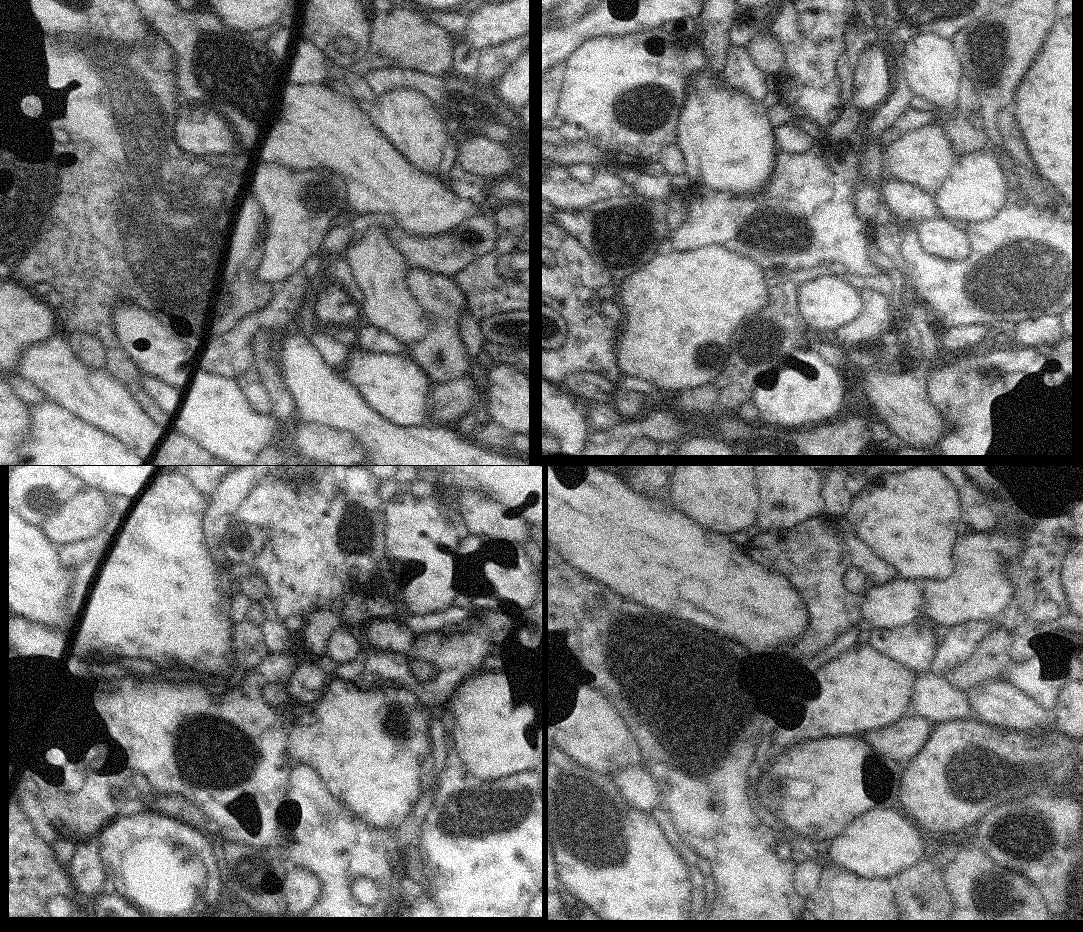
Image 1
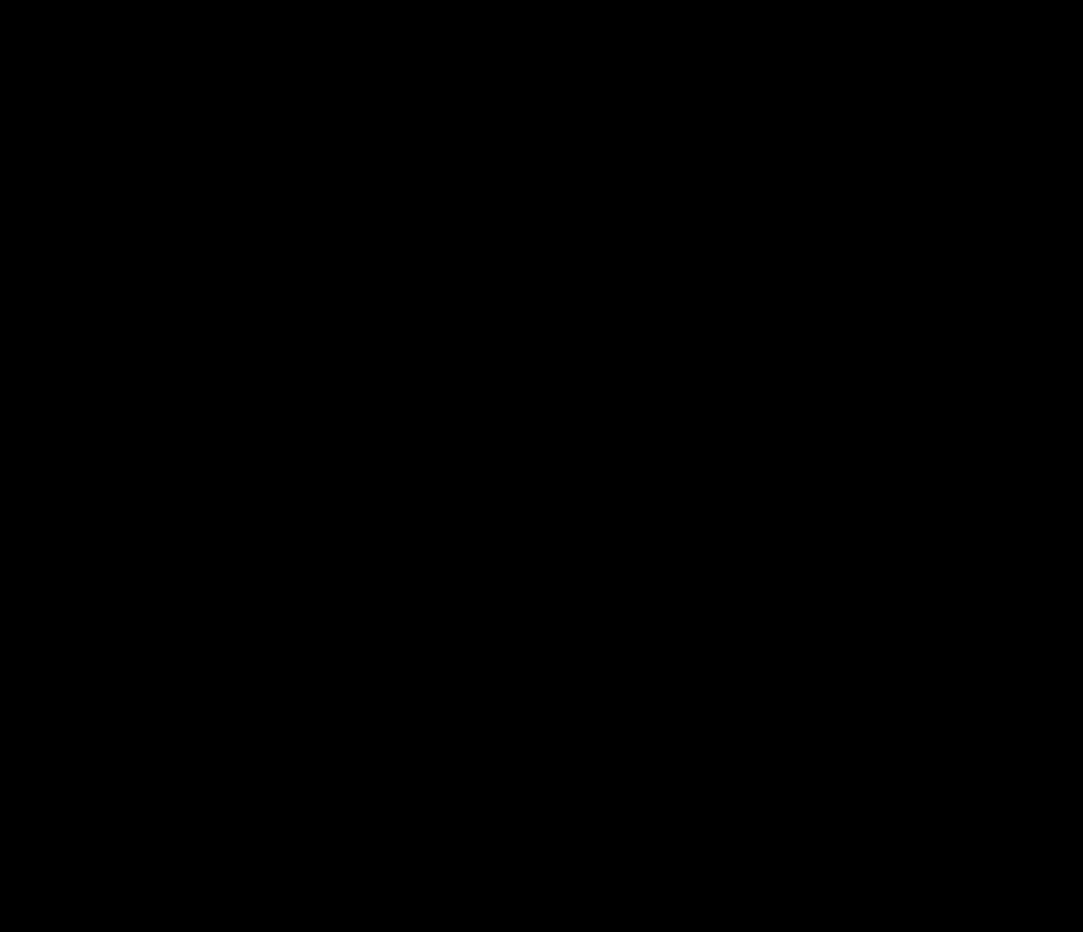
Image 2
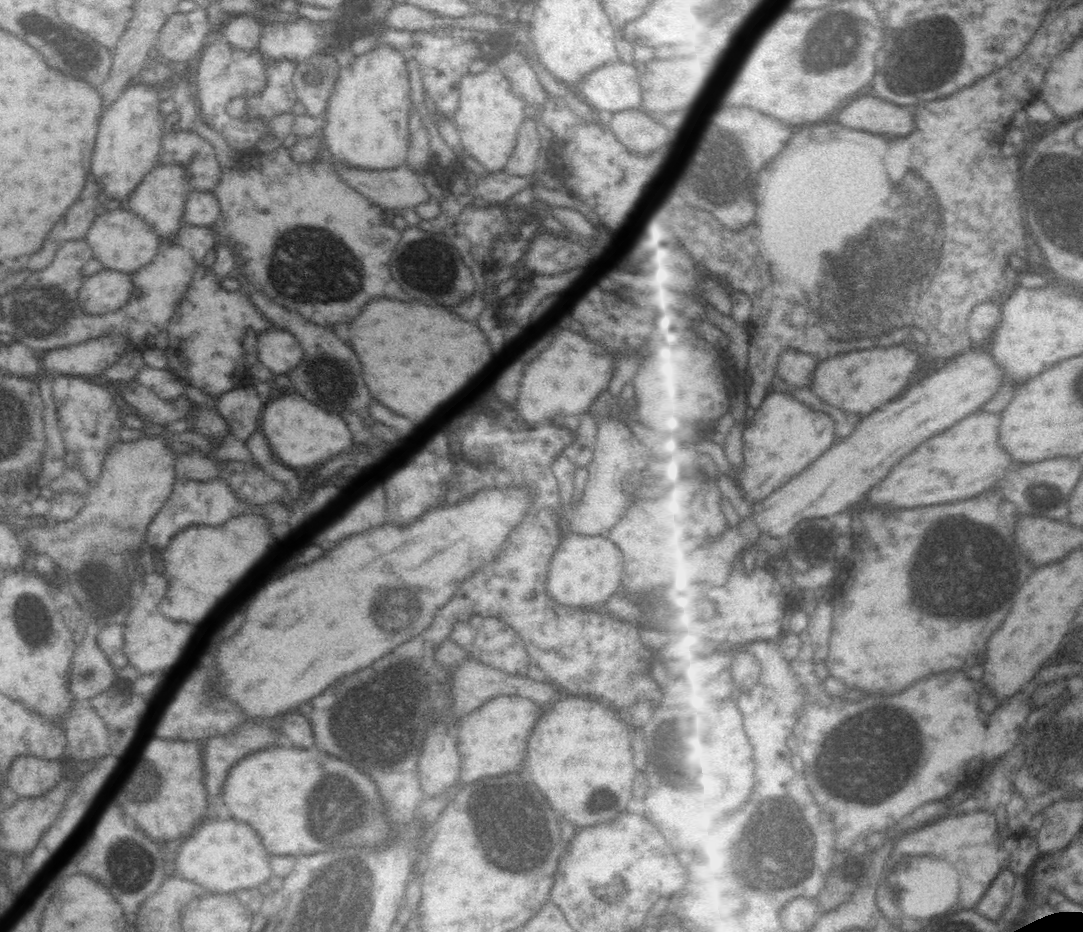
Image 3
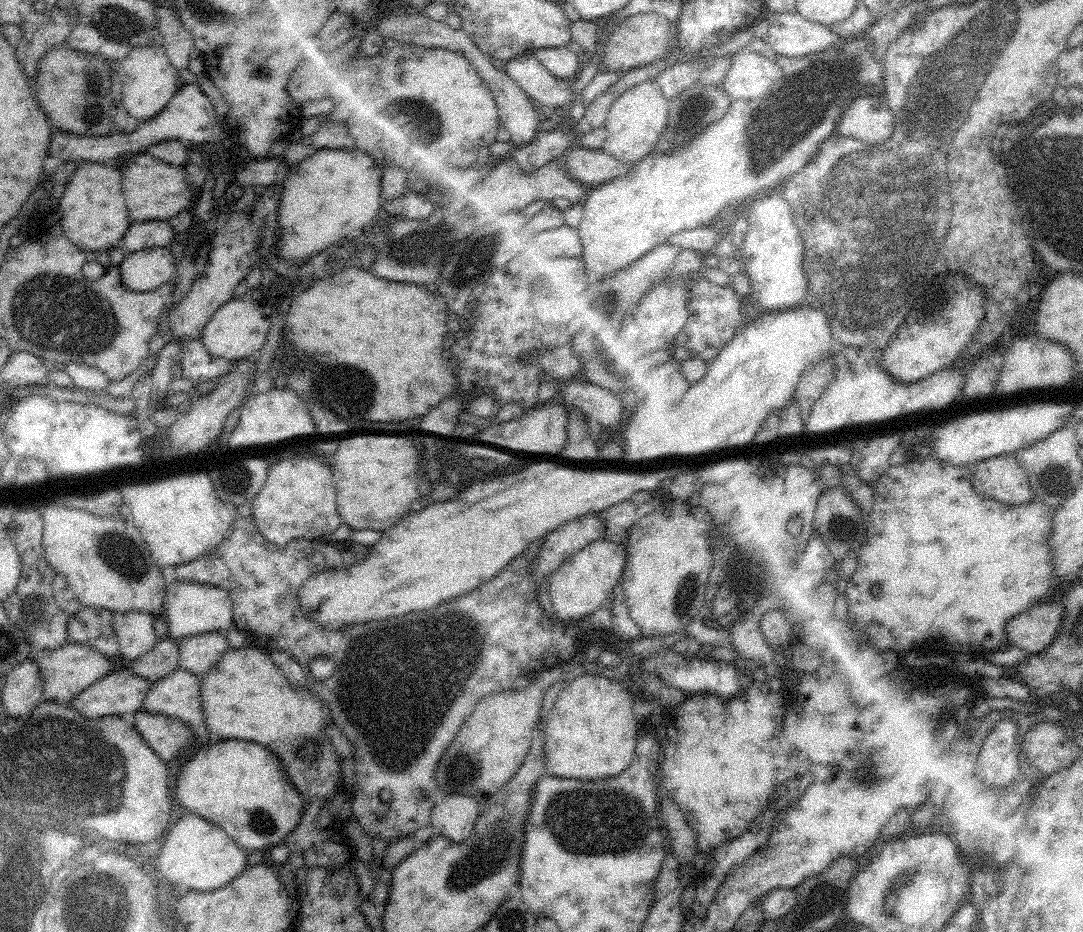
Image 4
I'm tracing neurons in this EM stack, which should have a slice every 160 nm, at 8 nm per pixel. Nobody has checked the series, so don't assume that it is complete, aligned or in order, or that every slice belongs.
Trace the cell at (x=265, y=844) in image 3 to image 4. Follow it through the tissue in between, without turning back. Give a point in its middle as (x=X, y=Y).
(x=244, y=790)

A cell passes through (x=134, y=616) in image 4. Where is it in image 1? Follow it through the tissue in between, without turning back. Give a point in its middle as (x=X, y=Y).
(x=955, y=649)

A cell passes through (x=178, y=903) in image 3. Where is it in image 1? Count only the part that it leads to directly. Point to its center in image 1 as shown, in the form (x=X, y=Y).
(x=925, y=907)

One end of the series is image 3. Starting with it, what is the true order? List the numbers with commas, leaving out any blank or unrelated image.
3, 1, 4

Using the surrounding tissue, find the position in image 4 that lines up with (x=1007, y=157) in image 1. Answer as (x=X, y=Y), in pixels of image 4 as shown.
(x=70, y=190)

